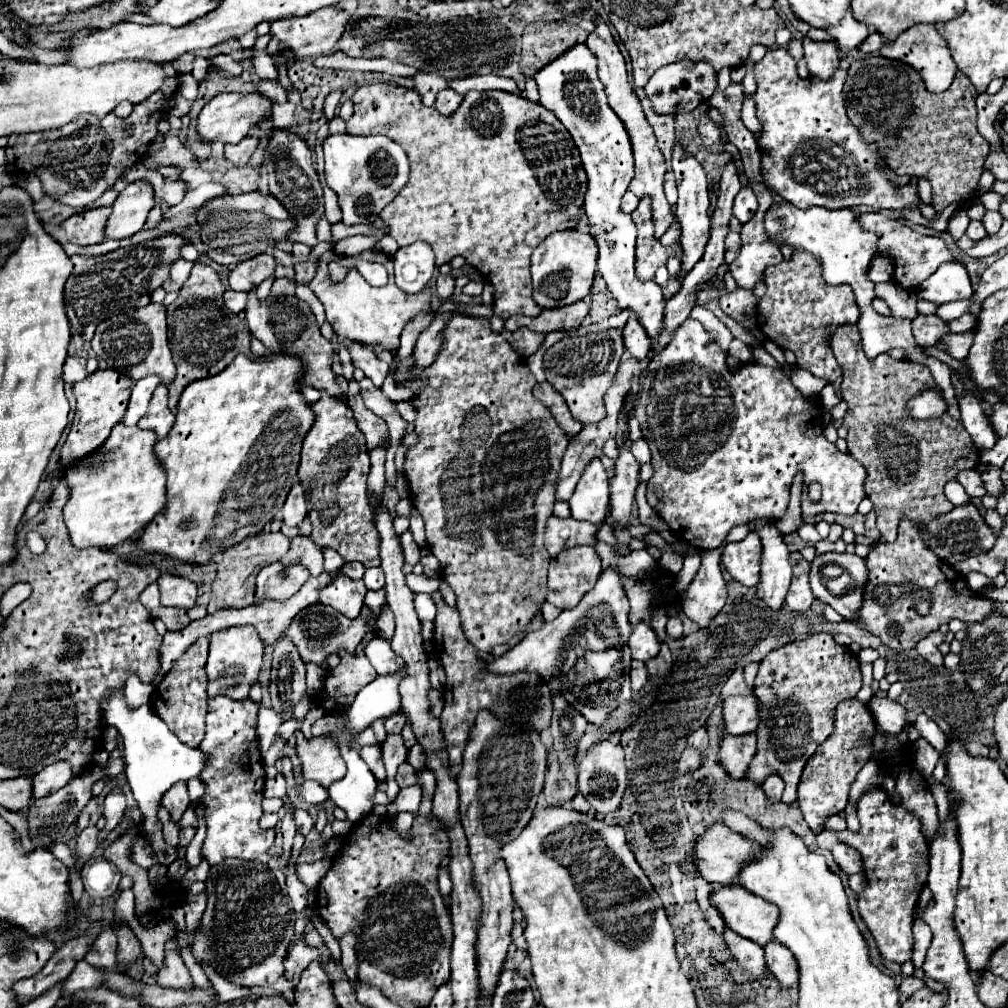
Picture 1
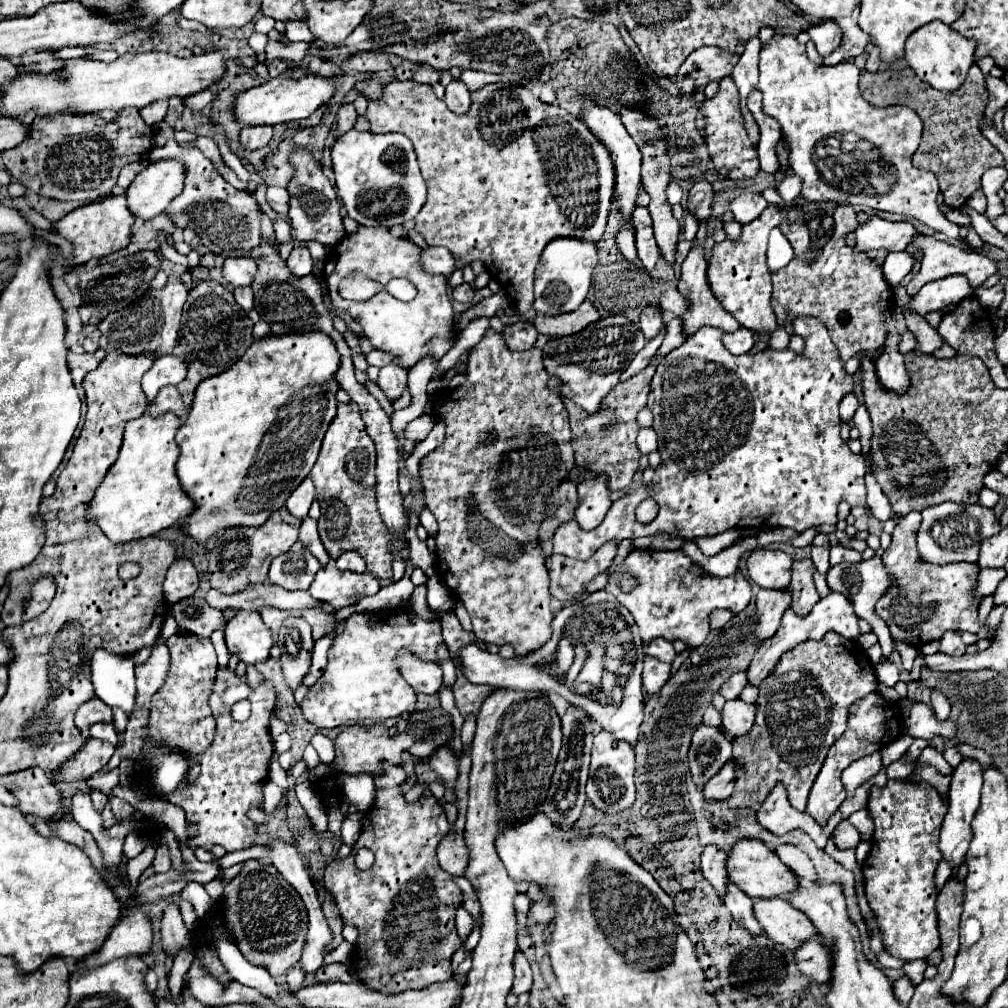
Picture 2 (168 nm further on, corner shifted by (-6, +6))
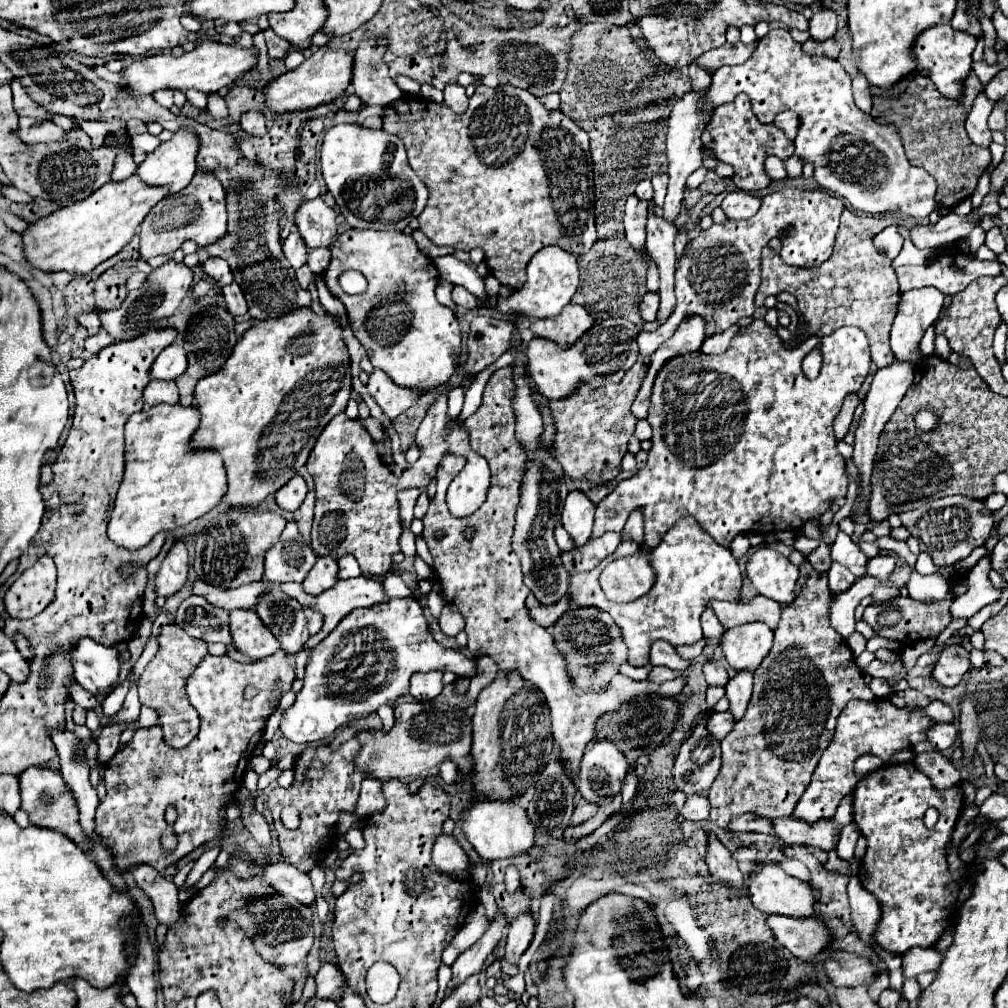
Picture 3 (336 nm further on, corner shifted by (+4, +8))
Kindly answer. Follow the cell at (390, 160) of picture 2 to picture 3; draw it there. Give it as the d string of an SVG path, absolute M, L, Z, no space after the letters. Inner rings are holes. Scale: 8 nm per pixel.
M358 123L336 125L324 135L320 163L328 191L354 229L404 231L426 207L428 187L410 167L406 149L396 135Z

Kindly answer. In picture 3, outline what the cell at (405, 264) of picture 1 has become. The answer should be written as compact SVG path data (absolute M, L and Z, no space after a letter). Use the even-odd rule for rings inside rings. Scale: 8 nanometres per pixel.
M454 255L438 257L438 259L434 259L434 263L436 263L436 269L440 271L442 279L446 279L454 285L462 285L474 297L478 297L482 303L488 301L488 293L486 293L486 287L484 287L484 277L478 275L474 267L470 267L468 263L458 261Z

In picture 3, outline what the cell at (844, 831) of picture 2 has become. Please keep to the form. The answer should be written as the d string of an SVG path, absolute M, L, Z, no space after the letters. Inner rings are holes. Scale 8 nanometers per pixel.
M844 797L838 805L834 819L818 821L816 825L800 823L794 817L780 817L774 819L774 837L788 843L788 845L806 845L830 851L834 847L834 839L842 827L852 821L852 799Z

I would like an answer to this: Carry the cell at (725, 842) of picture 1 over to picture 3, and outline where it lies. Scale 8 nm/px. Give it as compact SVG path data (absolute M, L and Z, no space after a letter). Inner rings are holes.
M762 865L762 871L750 875L748 893L754 907L768 915L802 919L816 913L816 897L812 895L812 887L786 875L780 865Z

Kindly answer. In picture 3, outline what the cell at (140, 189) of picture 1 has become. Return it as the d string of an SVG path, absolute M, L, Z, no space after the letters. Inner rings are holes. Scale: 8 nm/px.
M180 129L170 141L160 143L146 161L138 165L136 175L156 187L170 187L172 193L182 191L196 173L196 155L200 139L194 131Z

